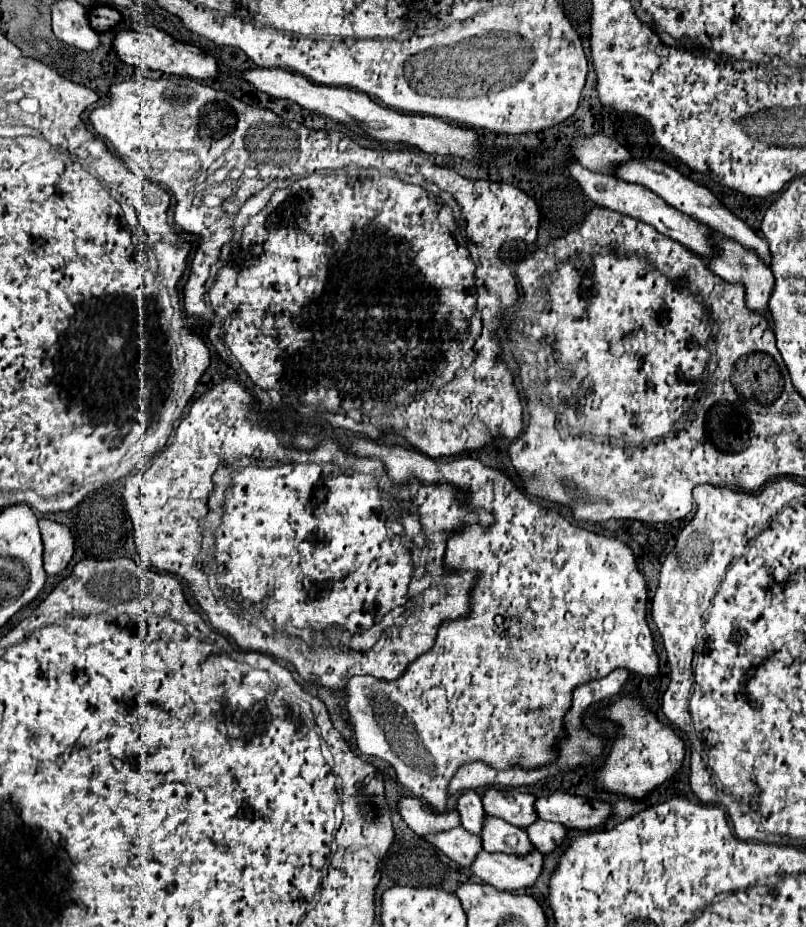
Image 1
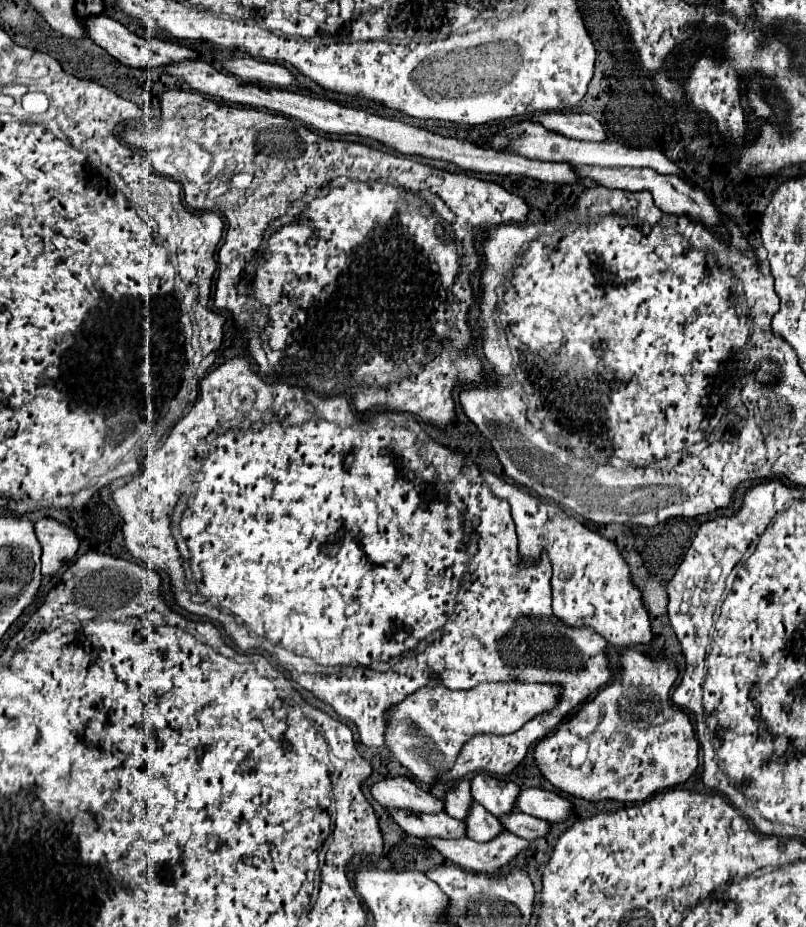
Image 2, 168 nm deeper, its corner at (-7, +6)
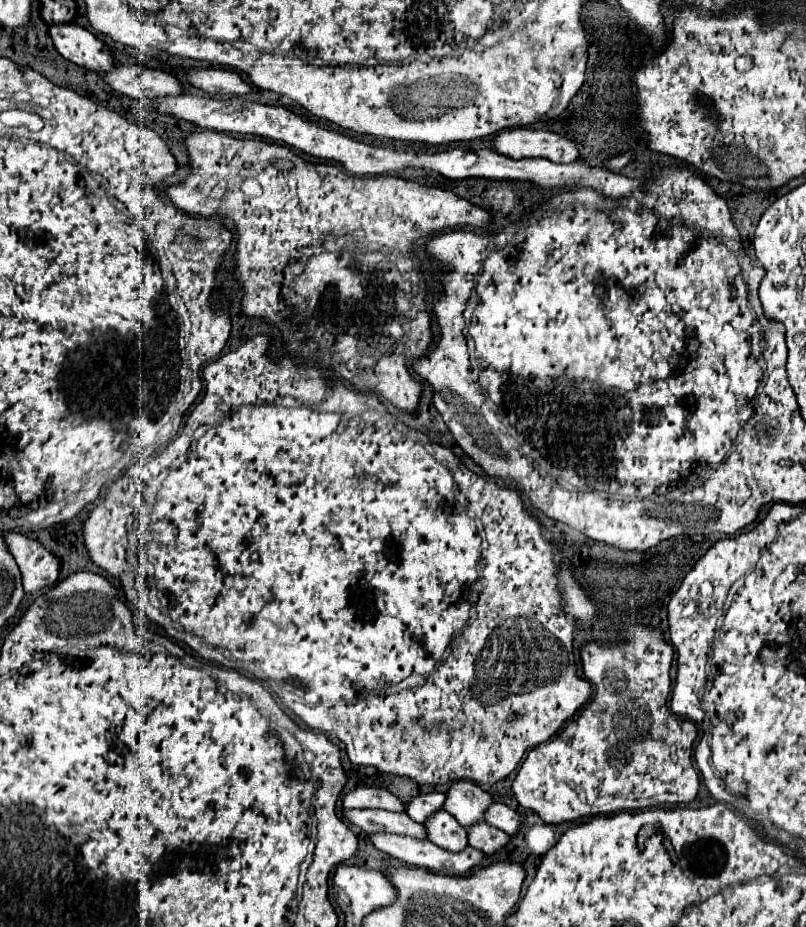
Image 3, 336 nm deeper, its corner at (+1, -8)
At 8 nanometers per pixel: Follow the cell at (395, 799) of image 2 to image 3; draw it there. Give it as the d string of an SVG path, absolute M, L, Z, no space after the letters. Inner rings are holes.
M362 786L354 788L344 794L342 798L344 808L382 808L390 812L404 812L404 802L398 800L392 792L386 788L376 788L376 786Z

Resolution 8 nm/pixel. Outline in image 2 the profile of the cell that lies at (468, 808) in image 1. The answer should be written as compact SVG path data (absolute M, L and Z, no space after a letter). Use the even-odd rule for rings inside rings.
M460 780L456 788L452 788L446 798L446 814L450 814L452 818L458 820L466 820L468 812L472 808L472 794L470 794L470 782L468 780Z

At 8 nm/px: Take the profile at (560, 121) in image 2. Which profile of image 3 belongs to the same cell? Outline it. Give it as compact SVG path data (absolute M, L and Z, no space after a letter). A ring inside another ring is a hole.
M532 128L504 130L494 136L492 148L496 154L512 160L546 158L558 164L568 164L578 158L578 150L574 142L570 142L568 138L554 132Z

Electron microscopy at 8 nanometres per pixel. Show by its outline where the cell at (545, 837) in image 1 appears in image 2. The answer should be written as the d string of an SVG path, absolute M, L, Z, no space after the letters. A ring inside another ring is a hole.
M520 812L502 816L502 824L506 826L508 832L512 832L520 838L526 838L530 842L536 842L538 838L542 838L550 832L550 822L548 820L538 820L530 814L520 814Z

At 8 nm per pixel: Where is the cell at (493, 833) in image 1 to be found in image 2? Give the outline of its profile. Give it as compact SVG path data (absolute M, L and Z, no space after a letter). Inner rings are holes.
M474 802L474 806L470 808L470 818L466 818L466 826L468 826L468 838L476 842L490 842L502 832L506 832L500 818L488 814L488 810L478 802Z

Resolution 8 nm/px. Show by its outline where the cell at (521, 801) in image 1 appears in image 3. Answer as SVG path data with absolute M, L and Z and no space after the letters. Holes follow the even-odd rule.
M462 780L462 782L454 782L450 786L442 808L448 814L452 814L458 820L458 824L462 824L466 828L466 826L482 820L482 812L486 810L486 804L490 804L490 802L492 802L490 794L480 790L476 784Z

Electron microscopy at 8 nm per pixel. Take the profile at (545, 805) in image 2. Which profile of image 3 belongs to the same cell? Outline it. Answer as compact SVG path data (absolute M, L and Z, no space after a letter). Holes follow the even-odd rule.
M494 802L486 808L484 812L484 822L490 824L490 826L496 826L500 828L502 832L506 834L516 834L518 828L520 828L520 814L514 812L512 808L508 808L506 804L500 804L500 802Z

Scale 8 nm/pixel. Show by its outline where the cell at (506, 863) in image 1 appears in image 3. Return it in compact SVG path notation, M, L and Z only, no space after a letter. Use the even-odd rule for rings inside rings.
M368 834L368 840L374 844L376 850L386 852L392 858L402 860L410 866L420 866L440 874L466 874L472 868L480 866L484 854L476 848L464 848L460 852L446 852L430 840L416 840L410 836L400 834Z

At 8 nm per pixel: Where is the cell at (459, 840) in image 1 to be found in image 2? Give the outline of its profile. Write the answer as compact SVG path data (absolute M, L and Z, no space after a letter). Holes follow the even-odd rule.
M392 810L394 820L412 836L418 838L442 838L442 840L462 840L466 838L466 822L442 814L406 814Z

